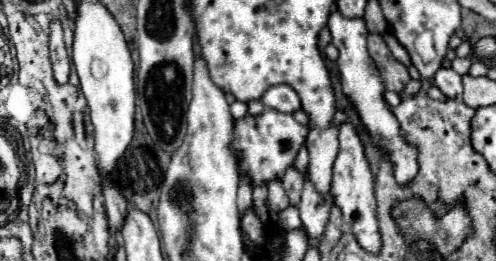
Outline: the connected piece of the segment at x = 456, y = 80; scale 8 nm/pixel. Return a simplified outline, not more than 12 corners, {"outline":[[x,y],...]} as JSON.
{"outline":[[452,68],[434,74],[438,86],[448,98],[460,96],[462,80]]}

